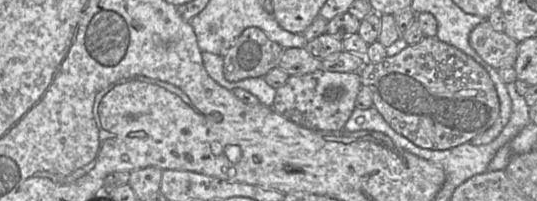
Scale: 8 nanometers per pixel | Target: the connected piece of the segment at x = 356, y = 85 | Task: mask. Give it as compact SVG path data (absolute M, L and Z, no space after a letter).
M317 70L312 73L292 75L284 85L276 89L271 108L287 120L310 130L341 131L355 109L356 97L361 87L358 71Z

